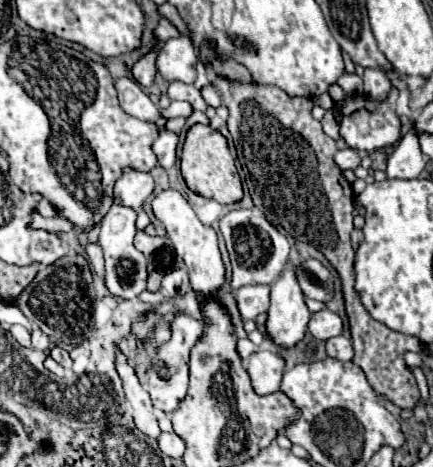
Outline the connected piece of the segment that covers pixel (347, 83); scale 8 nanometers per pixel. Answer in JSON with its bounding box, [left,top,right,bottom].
[336,74,362,96]

